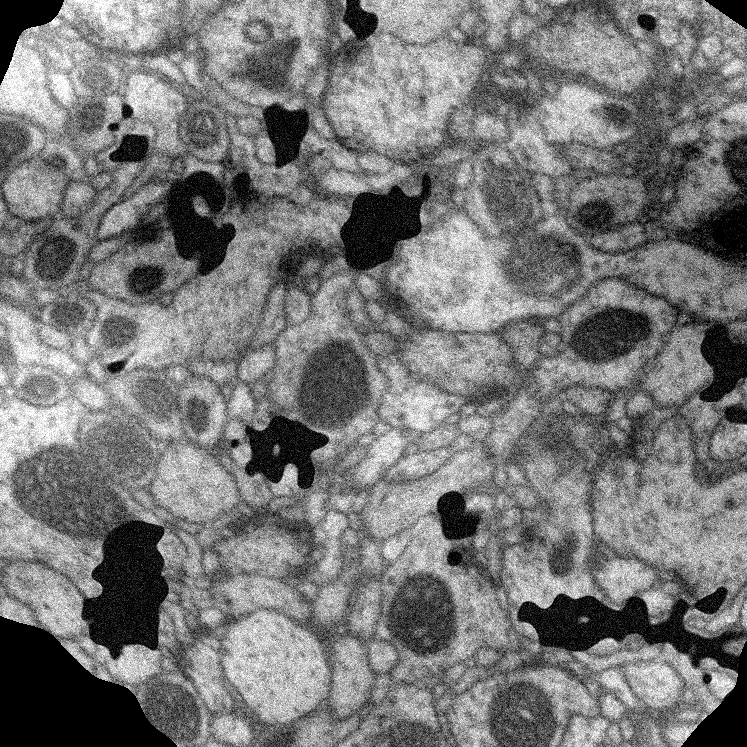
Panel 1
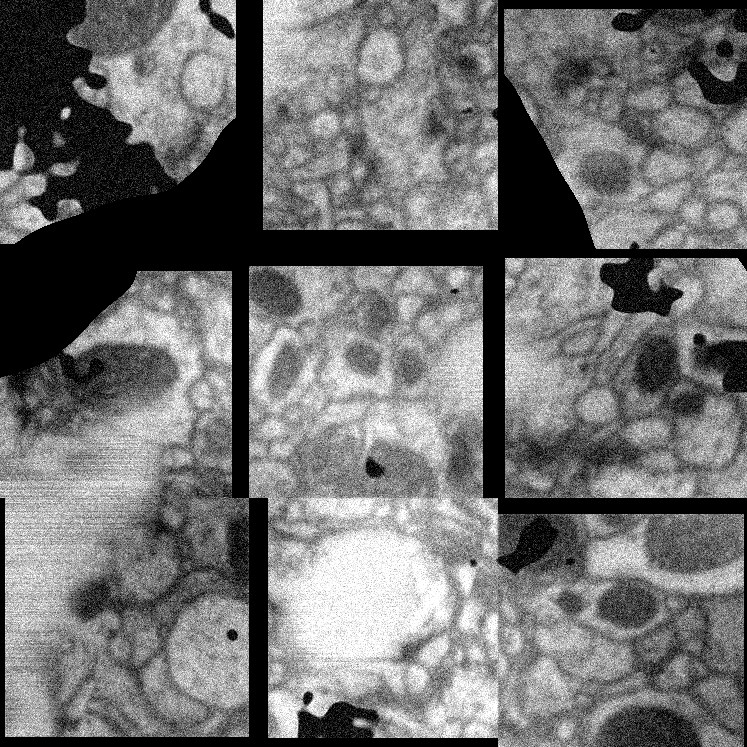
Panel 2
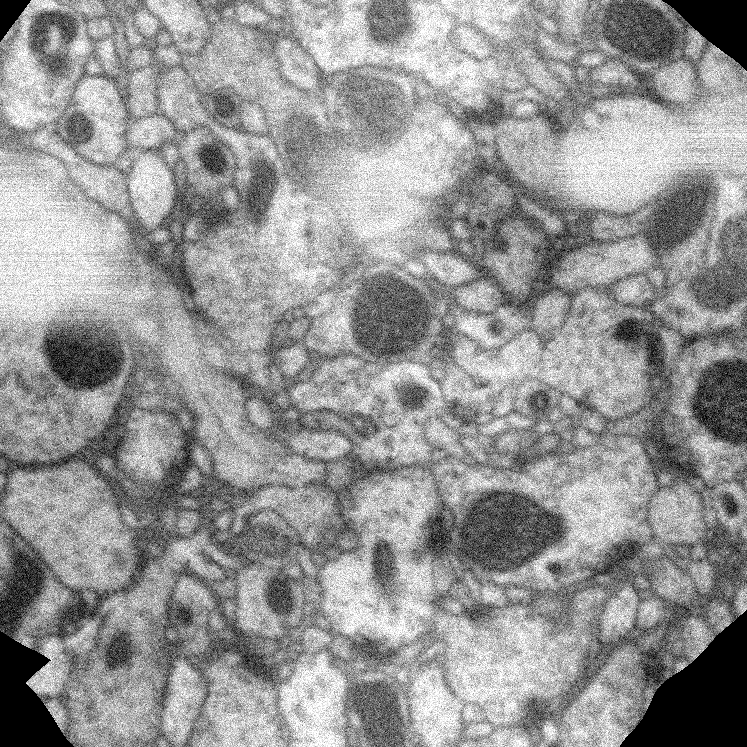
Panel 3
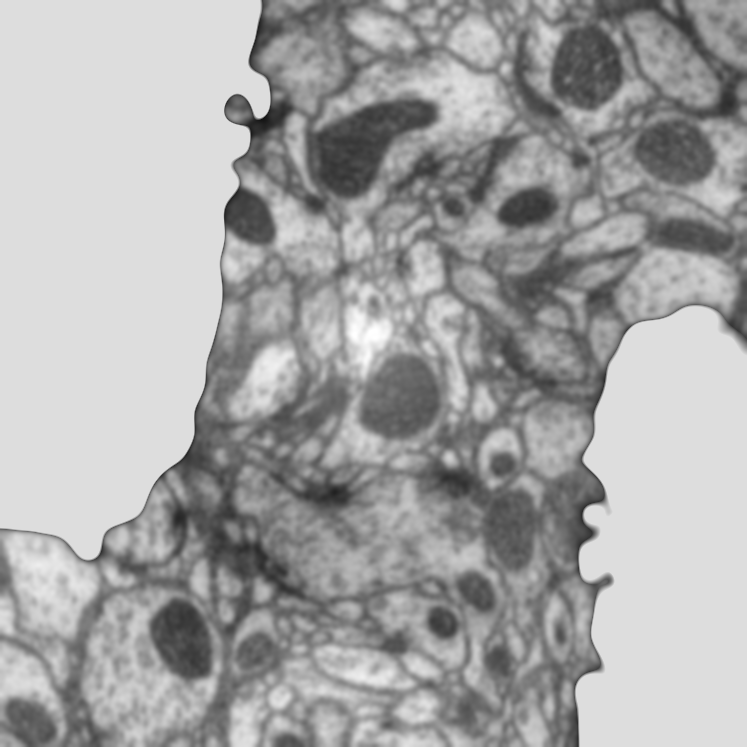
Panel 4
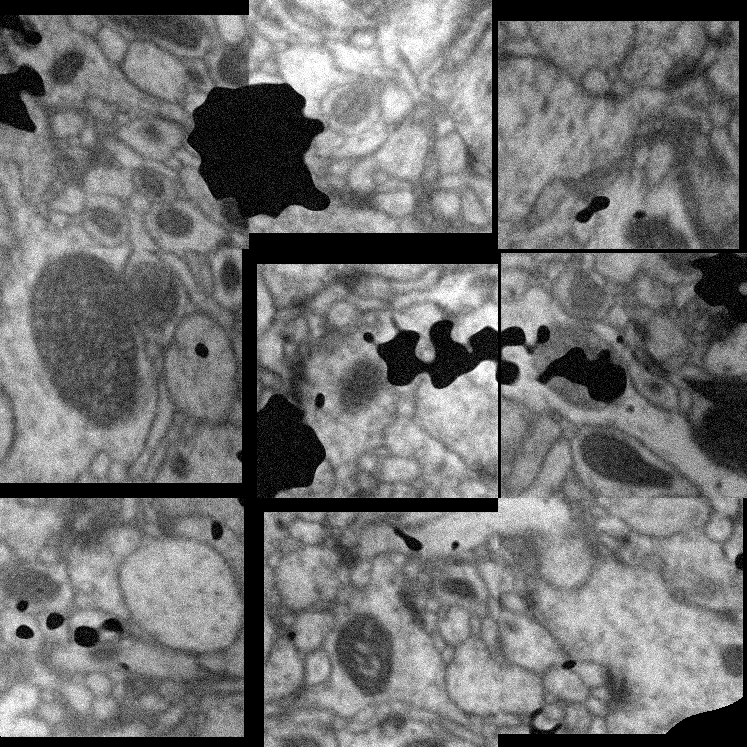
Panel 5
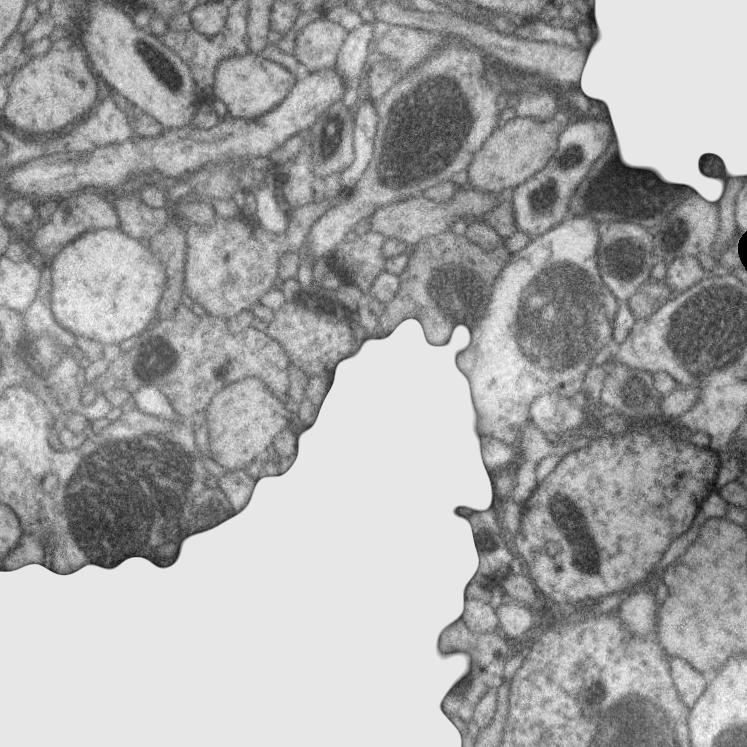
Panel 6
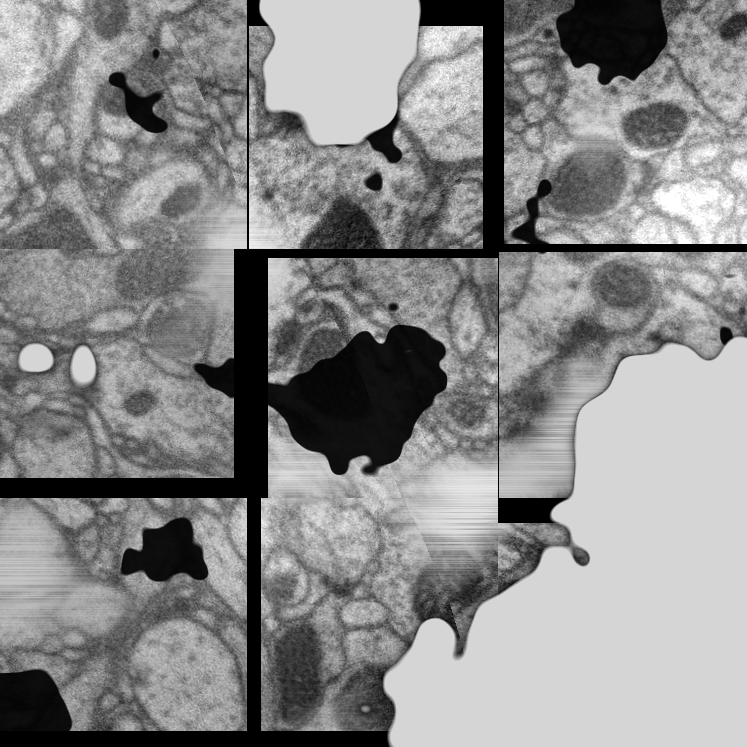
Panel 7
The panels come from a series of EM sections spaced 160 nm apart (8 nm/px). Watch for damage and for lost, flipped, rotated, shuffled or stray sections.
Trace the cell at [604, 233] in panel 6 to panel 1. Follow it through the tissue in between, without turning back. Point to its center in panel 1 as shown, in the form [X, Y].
[629, 237]

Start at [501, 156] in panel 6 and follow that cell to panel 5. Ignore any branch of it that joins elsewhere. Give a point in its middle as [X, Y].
[655, 509]

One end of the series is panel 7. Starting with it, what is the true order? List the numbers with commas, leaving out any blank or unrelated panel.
7, 3, 4, 1, 5, 2, 6

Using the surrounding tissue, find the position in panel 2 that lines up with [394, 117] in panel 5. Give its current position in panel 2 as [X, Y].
[494, 651]

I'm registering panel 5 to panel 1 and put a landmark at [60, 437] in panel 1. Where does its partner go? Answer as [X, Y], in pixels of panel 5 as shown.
[98, 257]

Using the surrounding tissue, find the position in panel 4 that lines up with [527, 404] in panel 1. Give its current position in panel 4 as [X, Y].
[333, 222]

